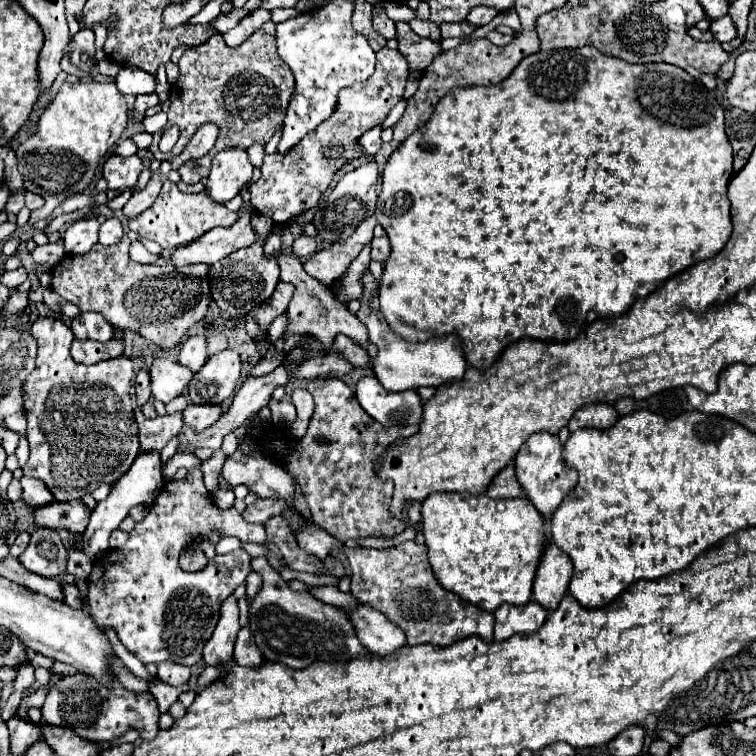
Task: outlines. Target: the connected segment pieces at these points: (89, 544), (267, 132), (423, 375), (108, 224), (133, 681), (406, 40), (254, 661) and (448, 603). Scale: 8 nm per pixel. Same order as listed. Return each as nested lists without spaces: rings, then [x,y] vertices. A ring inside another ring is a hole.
[[[140,453],[136,457],[136,461],[132,463],[132,469],[128,469],[128,473],[116,481],[112,493],[92,509],[90,523],[84,531],[84,553],[92,559],[108,553],[108,549],[110,549],[108,537],[114,529],[118,529],[120,521],[128,515],[130,507],[134,507],[134,505],[152,505],[152,501],[156,501],[156,493],[160,493],[160,489],[164,489],[160,455],[158,453]]]
[[[272,21],[264,23],[238,49],[228,47],[222,35],[216,33],[208,41],[196,47],[188,47],[180,57],[178,61],[180,77],[174,89],[170,89],[170,109],[168,109],[168,125],[180,127],[180,139],[170,153],[160,153],[158,149],[160,137],[154,135],[154,143],[150,145],[154,157],[158,161],[166,161],[180,155],[186,143],[196,133],[196,129],[204,123],[214,123],[220,129],[218,139],[210,149],[210,153],[206,153],[200,159],[190,159],[178,169],[184,183],[198,183],[204,177],[208,177],[216,153],[228,147],[248,149],[254,143],[266,145],[270,137],[278,129],[282,129],[284,113],[294,93],[294,75],[288,69],[288,65],[284,65],[284,61],[276,51],[274,27],[276,25]]]
[[[366,271],[360,281],[362,281],[364,291],[358,299],[360,309],[358,309],[356,317],[360,317],[360,321],[366,325],[368,341],[372,341],[372,345],[376,345],[376,349],[378,349],[376,357],[368,355],[368,361],[370,361],[370,367],[372,367],[376,379],[382,383],[384,389],[406,391],[406,389],[418,389],[418,387],[440,387],[440,385],[444,385],[452,379],[460,379],[464,375],[466,361],[462,355],[462,343],[456,335],[432,337],[428,341],[416,341],[416,343],[402,339],[400,335],[396,335],[390,329],[390,325],[386,323],[382,313],[370,307],[370,301],[378,293],[380,281],[376,281],[370,271]]]
[[[116,217],[106,219],[102,223],[102,227],[100,227],[100,243],[104,247],[108,247],[108,245],[112,245],[112,243],[116,243],[120,239],[122,239],[122,223]]]
[[[119,658],[112,660],[111,665],[115,676],[127,690],[132,692],[149,691],[148,682],[133,675]]]
[[[406,21],[396,23],[396,39],[398,39],[398,51],[408,61],[410,73],[424,71],[430,65],[430,61],[440,53],[438,41],[418,37],[416,33],[412,33],[412,29]]]
[[[242,627],[238,633],[236,647],[234,647],[234,661],[244,667],[258,667],[264,661],[262,653],[258,651],[258,647],[254,643],[252,631],[248,627]]]
[[[406,541],[382,551],[354,547],[346,549],[346,557],[352,569],[350,593],[398,625],[406,635],[406,645],[434,643],[444,647],[470,635],[478,635],[488,643],[494,641],[494,615],[466,603],[456,593],[450,593],[440,585],[428,563],[426,545]]]

